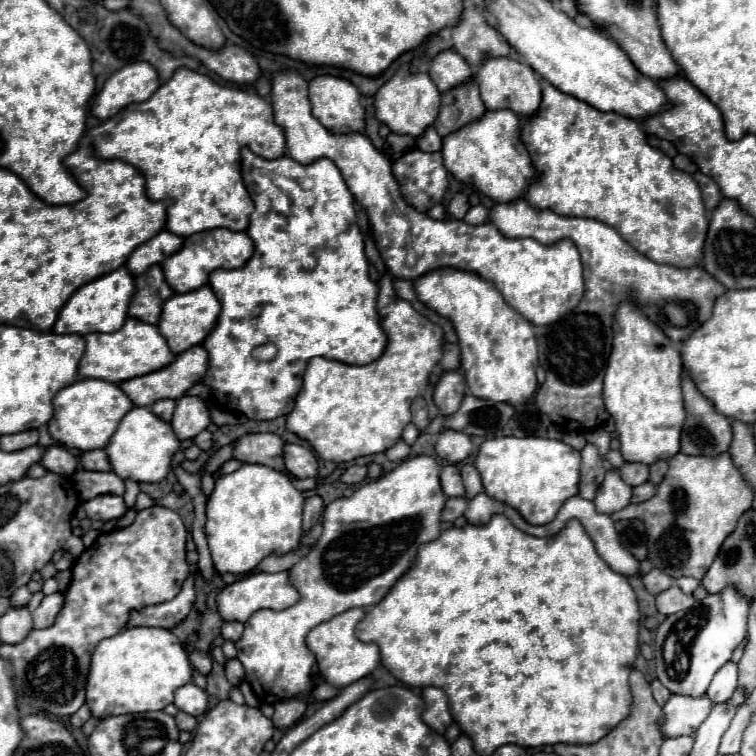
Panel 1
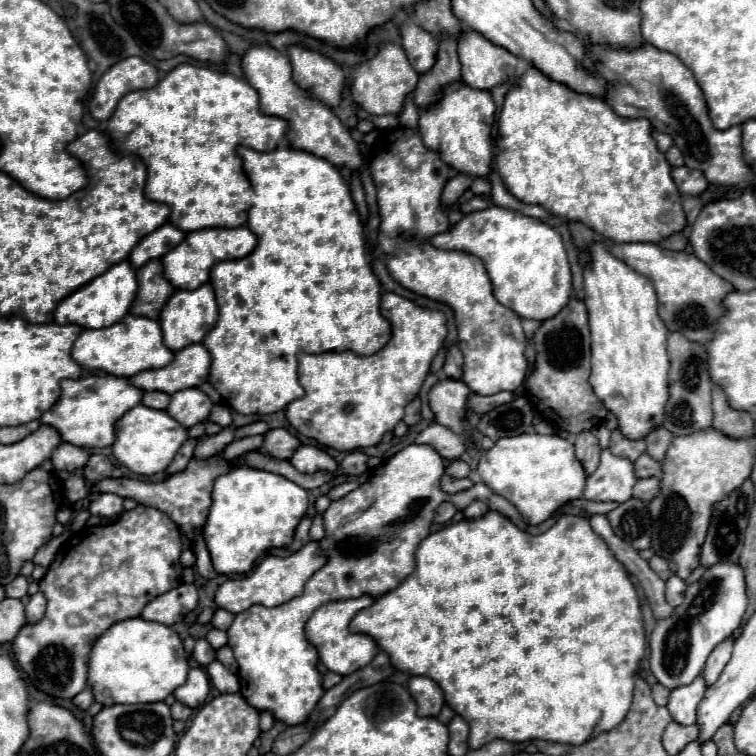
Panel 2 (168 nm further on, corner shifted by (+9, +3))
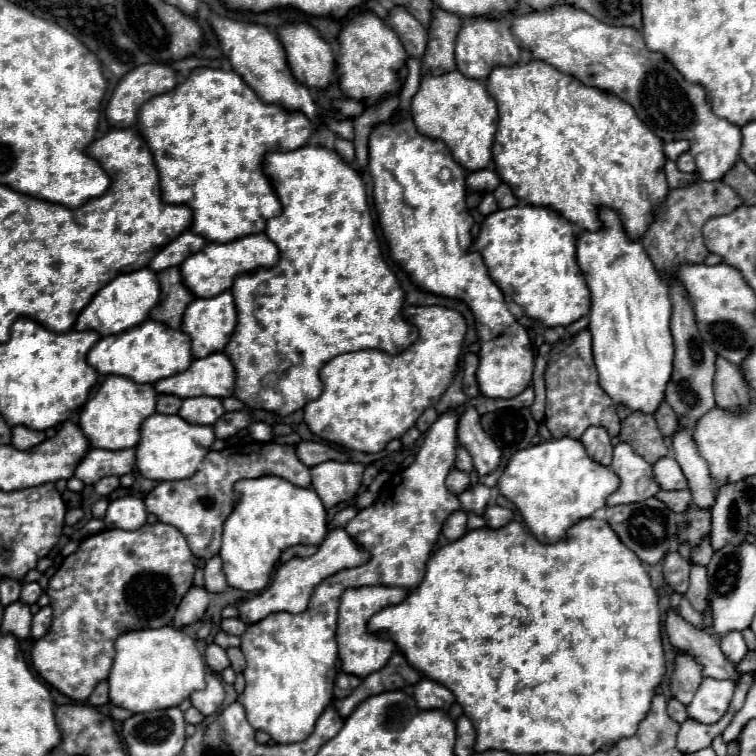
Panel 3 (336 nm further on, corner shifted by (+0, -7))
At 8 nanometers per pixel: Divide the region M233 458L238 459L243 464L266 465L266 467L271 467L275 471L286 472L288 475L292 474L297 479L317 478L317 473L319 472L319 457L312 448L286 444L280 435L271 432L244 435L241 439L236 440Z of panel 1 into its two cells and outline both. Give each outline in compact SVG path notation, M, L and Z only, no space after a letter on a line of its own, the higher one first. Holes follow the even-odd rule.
M271 432L244 435L236 440L233 458L250 464L266 465L275 471L286 472L284 464L284 439Z
M285 444L284 464L286 473L297 479L306 477L317 478L319 472L319 457L312 448L295 444Z

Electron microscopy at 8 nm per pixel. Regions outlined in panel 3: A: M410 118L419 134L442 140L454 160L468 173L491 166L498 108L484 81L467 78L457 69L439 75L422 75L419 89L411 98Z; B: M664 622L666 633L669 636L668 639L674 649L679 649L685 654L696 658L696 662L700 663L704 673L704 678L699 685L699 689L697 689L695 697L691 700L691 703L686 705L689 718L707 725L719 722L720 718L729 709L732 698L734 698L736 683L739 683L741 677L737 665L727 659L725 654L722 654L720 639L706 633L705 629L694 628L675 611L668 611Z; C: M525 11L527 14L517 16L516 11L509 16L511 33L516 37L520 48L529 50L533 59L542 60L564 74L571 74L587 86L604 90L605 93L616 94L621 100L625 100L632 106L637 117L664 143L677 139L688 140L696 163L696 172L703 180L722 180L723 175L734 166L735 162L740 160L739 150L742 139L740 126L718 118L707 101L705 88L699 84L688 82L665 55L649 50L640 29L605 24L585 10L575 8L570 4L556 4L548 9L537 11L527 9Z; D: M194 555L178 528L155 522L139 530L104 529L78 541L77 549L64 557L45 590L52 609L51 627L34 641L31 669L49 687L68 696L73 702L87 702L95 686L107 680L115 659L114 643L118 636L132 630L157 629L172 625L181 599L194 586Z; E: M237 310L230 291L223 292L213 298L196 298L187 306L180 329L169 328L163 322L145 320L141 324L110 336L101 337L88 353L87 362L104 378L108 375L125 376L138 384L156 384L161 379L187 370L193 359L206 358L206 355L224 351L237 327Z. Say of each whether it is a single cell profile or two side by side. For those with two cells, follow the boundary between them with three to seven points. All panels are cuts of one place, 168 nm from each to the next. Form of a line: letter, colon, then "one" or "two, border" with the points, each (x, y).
A: one
B: two, border (704, 677), (728, 678), (735, 683)
C: one
D: one
E: two, border (180, 329), (190, 338), (190, 352), (194, 358)

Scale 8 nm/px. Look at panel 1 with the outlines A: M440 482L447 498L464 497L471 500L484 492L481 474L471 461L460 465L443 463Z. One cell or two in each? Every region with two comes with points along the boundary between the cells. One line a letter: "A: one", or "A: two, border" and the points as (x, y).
A: two, border (459, 465), (465, 492), (464, 496)

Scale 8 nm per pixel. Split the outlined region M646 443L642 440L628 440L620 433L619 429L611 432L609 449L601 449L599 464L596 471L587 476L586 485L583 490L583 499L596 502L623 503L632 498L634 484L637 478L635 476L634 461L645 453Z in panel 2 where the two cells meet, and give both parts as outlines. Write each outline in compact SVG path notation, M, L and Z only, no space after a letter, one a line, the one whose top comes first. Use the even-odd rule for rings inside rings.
M615 429L611 432L609 449L615 453L615 456L624 457L625 460L634 463L639 456L645 453L646 443L645 439L628 440L628 437L624 437L619 429Z
M601 449L596 471L587 476L583 499L623 503L632 498L637 478L632 461L615 456L611 449Z

